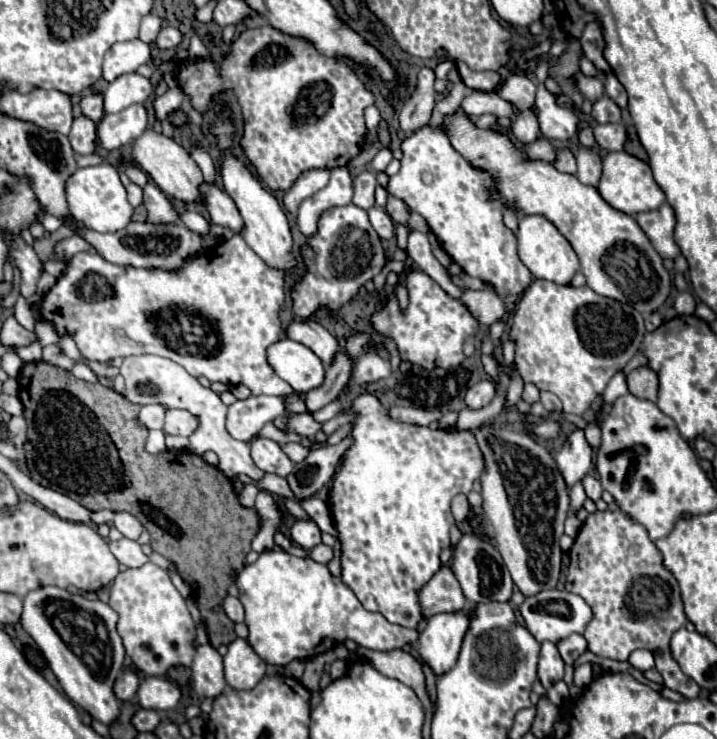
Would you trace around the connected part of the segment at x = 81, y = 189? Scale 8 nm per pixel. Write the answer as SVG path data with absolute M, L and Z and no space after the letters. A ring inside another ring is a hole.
M110 163L78 169L68 179L66 193L68 193L70 213L76 217L76 221L80 221L82 225L86 225L88 229L94 229L98 233L116 233L116 231L124 229L132 219L134 207L126 199L126 189L120 181L118 169Z

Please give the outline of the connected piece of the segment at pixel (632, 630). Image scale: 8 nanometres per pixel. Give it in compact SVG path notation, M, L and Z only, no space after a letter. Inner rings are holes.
M594 511L588 515L588 519L582 523L576 541L570 549L570 569L566 575L566 591L580 595L594 611L594 619L588 623L584 637L588 641L588 649L598 657L618 659L626 661L628 655L636 649L648 649L656 657L656 669L660 671L664 685L668 689L674 689L682 693L688 699L698 697L700 687L696 681L690 681L680 669L680 665L674 661L670 653L670 637L682 629L688 621L682 605L682 595L678 589L676 577L662 565L662 553L658 553L658 547L652 545L646 529L632 521L622 511Z

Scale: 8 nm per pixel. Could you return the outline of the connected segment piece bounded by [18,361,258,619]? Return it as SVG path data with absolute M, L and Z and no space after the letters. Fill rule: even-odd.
M46 361L26 363L18 375L18 385L18 397L24 403L24 417L28 425L28 445L24 445L24 451L30 477L38 483L42 483L40 477L44 477L48 481L44 487L52 487L72 497L90 511L112 509L132 513L150 533L154 551L172 561L178 567L182 579L192 587L192 597L198 603L200 613L204 617L218 619L228 587L236 581L236 573L244 567L246 549L250 549L250 541L254 539L254 533L258 533L258 511L240 505L232 483L224 473L220 473L218 485L218 467L208 465L202 461L202 457L188 453L184 481L182 465L178 459L174 461L174 457L150 455L144 449L148 429L138 425L140 405L126 401L126 397L114 389L104 387L102 383L76 379L72 373L66 373L66 369L46 365Z

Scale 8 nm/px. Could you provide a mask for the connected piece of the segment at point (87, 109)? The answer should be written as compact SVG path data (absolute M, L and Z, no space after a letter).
M94 91L94 93L86 95L86 97L82 97L80 107L82 107L82 113L86 117L90 117L92 121L98 123L102 119L102 115L104 115L104 111L102 111L102 93Z

